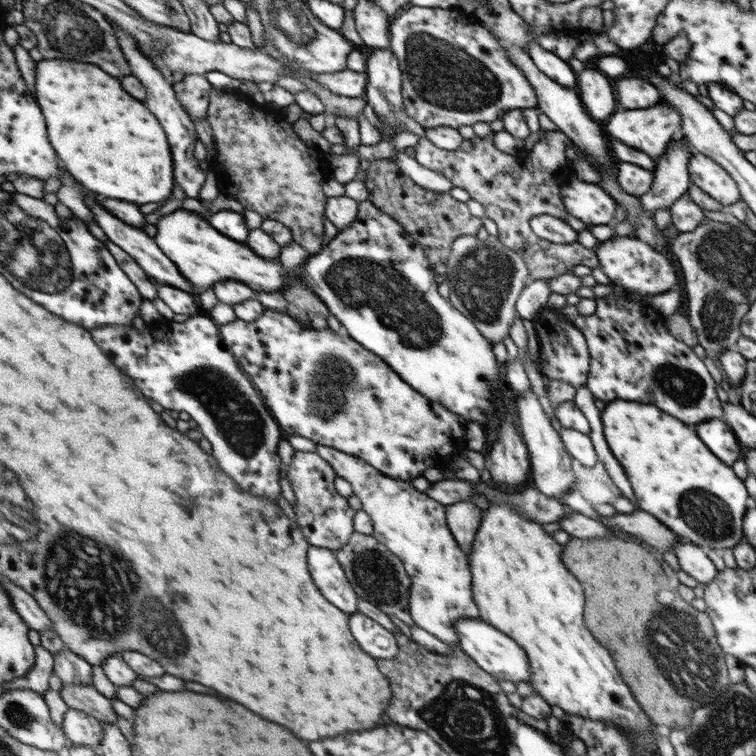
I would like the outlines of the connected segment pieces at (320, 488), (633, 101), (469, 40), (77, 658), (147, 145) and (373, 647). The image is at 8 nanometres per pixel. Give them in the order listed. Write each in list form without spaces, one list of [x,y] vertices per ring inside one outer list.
[[[294,452],[288,469],[296,505],[293,510],[300,529],[307,535],[311,546],[324,547],[336,551],[342,548],[354,532],[354,510],[348,506],[348,500],[336,491],[334,479],[337,477],[332,465],[316,452]]]
[[[626,77],[616,82],[622,109],[650,108],[663,100],[660,90],[644,78]]]
[[[412,5],[390,20],[389,33],[390,48],[398,56],[403,70],[402,93],[407,113],[422,127],[472,127],[478,122],[490,123],[501,119],[508,111],[537,108],[539,104],[539,96],[524,70],[516,66],[507,48],[468,8],[424,8]]]
[[[66,647],[55,656],[55,672],[62,683],[93,686],[94,668],[88,659]]]
[[[42,60],[38,63],[38,98],[48,114],[52,144],[84,186],[136,204],[162,202],[174,194],[174,156],[164,126],[112,74],[96,64]]]
[[[354,613],[352,616],[352,634],[372,658],[394,659],[399,654],[398,640],[386,627],[370,619],[367,615]]]

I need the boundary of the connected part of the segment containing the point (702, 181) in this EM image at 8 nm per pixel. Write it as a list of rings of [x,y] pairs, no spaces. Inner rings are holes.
[[[694,152],[689,159],[688,169],[691,185],[695,185],[723,206],[731,206],[741,200],[735,179],[714,159]]]

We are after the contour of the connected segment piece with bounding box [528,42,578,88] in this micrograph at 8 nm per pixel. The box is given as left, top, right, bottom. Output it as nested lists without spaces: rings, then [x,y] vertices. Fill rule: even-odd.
[[[537,42],[528,43],[528,54],[531,55],[536,67],[547,74],[554,82],[559,82],[564,87],[576,88],[578,74],[572,70],[567,61],[545,50]]]

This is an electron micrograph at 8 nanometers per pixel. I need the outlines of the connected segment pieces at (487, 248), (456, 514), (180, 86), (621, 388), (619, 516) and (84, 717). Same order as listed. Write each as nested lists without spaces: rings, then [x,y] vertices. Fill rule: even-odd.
[[[464,235],[456,238],[445,267],[445,283],[450,286],[448,298],[451,302],[474,322],[480,322],[476,325],[485,336],[492,338],[492,342],[508,338],[522,289],[530,282],[537,282],[532,280],[521,256],[493,235],[486,240],[478,239],[478,235]]]
[[[458,501],[447,506],[447,522],[451,533],[455,535],[459,546],[464,546],[464,552],[470,552],[474,532],[478,530],[483,510],[472,501]]]
[[[186,75],[184,81],[175,83],[175,88],[178,98],[193,119],[196,116],[200,120],[208,118],[210,91],[212,91],[213,86],[208,82],[206,75]]]
[[[626,289],[614,291],[605,297],[596,298],[596,312],[590,316],[578,315],[572,322],[582,332],[591,354],[590,373],[587,387],[596,399],[608,401],[625,400],[647,404],[656,404],[660,410],[668,410],[682,422],[700,424],[718,418],[724,421],[724,412],[720,400],[716,396],[716,382],[708,374],[702,360],[694,353],[693,348],[680,340],[674,340],[668,334],[658,332],[658,328],[648,328],[646,314],[636,312],[632,306],[628,310],[630,324],[624,328],[616,324],[612,316],[612,308],[616,298],[628,298]],[[634,322],[644,322],[642,326]],[[662,338],[662,342],[660,342]]]
[[[642,509],[632,513],[616,513],[612,517],[602,517],[602,522],[620,528],[634,538],[648,542],[654,546],[655,550],[672,550],[674,543],[682,541],[679,535],[676,535],[668,526],[662,524],[655,516]]]
[[[69,708],[65,713],[63,727],[71,743],[92,746],[99,750],[106,735],[104,722],[83,710]]]

